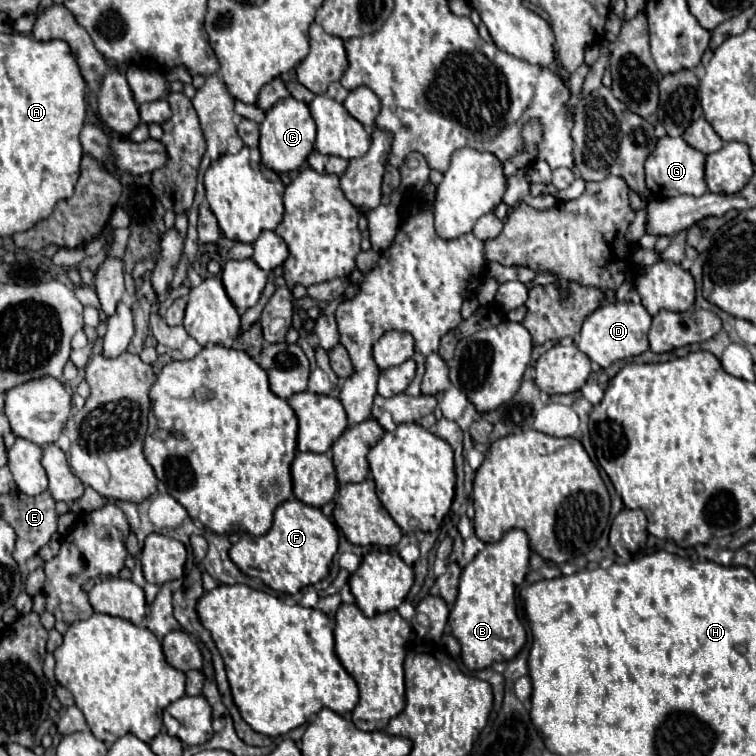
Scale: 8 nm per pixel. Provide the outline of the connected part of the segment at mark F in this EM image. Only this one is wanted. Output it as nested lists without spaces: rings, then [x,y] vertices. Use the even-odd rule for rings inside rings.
[[[289,498],[275,510],[275,522],[265,536],[253,538],[243,534],[237,544],[231,546],[229,558],[251,578],[261,578],[275,592],[297,594],[299,590],[317,584],[329,574],[331,560],[337,552],[337,528],[335,524],[313,506]]]

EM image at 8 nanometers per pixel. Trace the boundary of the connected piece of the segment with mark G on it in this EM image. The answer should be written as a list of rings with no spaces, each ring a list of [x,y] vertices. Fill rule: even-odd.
[[[663,136],[657,140],[655,150],[649,154],[645,162],[647,186],[651,190],[651,198],[669,198],[669,196],[703,196],[707,192],[705,184],[705,154],[691,148],[683,138]]]

